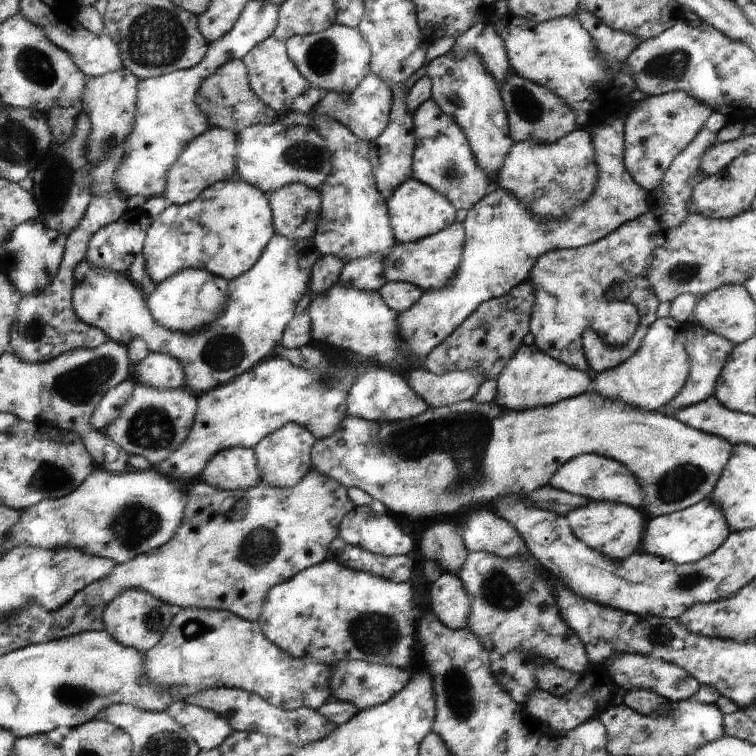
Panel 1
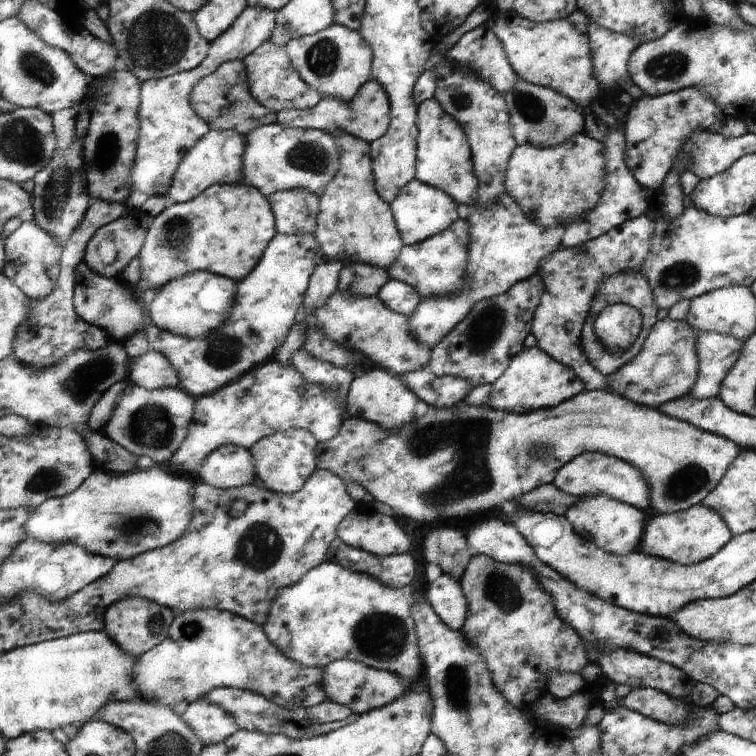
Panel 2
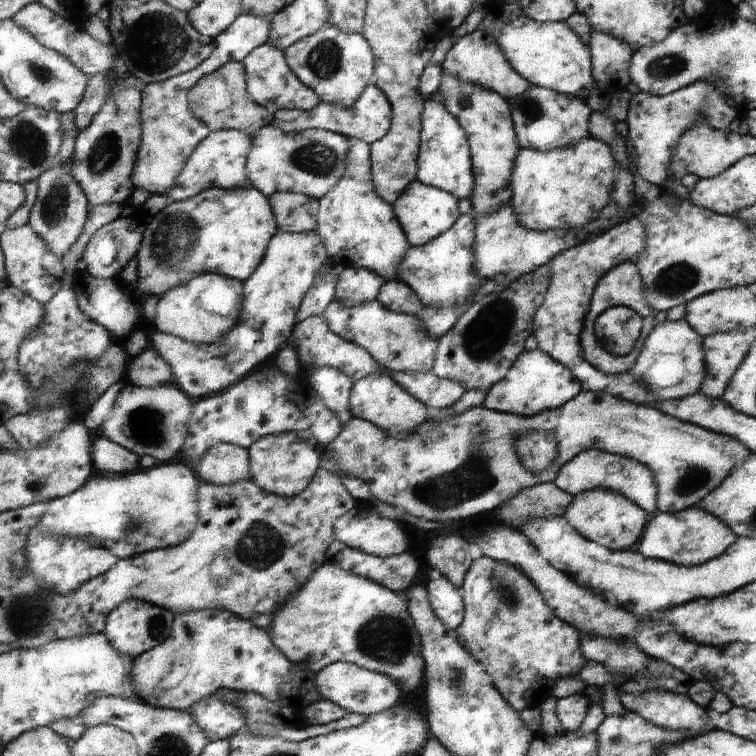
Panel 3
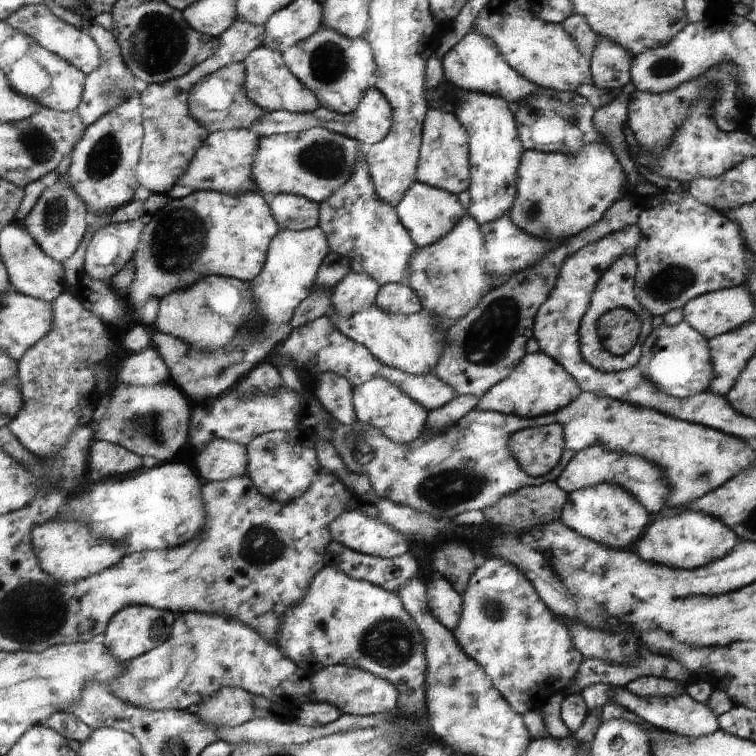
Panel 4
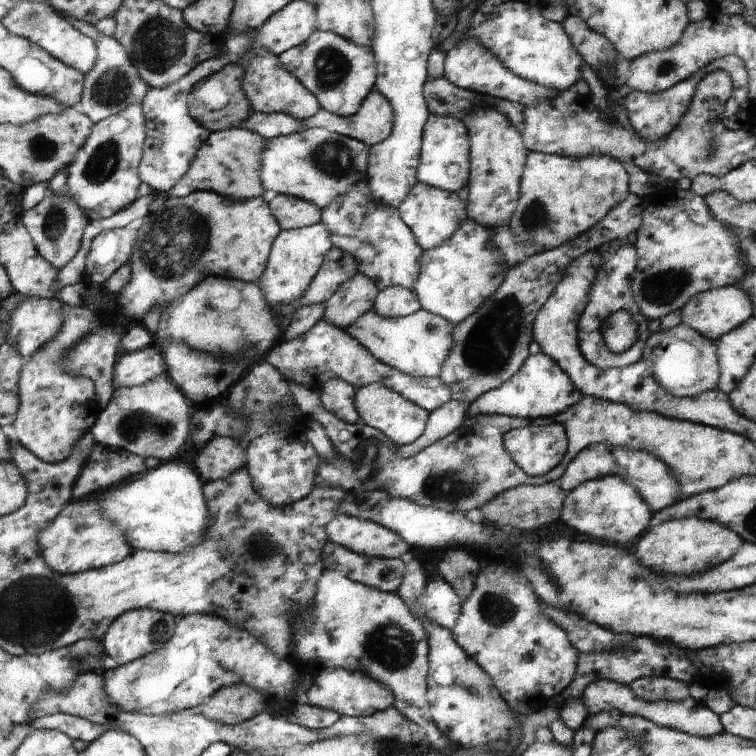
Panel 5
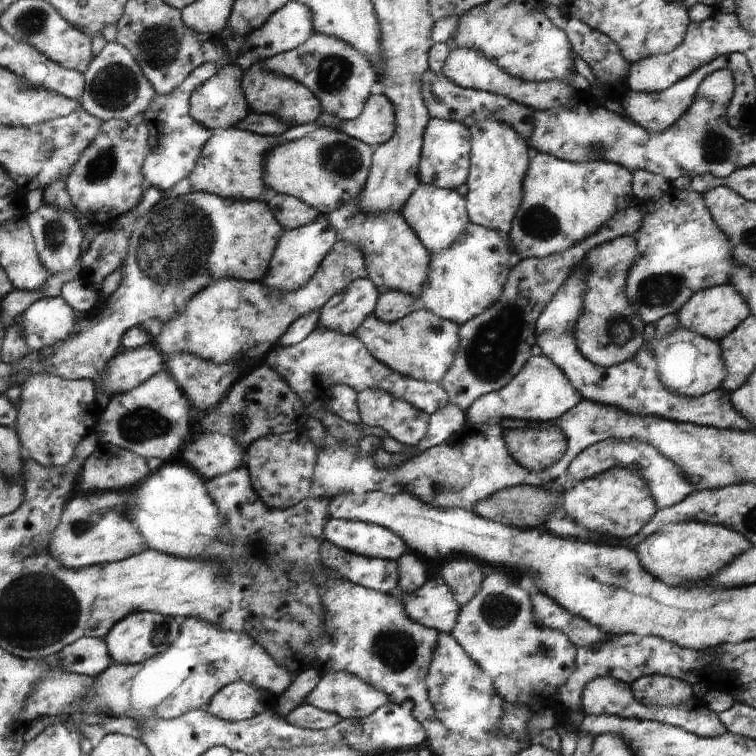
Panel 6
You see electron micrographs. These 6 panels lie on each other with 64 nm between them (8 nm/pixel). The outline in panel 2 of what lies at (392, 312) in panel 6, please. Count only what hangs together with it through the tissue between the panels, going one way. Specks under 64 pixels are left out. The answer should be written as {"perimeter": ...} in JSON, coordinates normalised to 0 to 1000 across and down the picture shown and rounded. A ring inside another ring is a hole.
{"perimeter":[[[515,369],[515,373],[504,381],[500,390],[508,401],[520,409],[521,413],[542,418],[557,402],[557,388],[546,380],[524,369]]]}

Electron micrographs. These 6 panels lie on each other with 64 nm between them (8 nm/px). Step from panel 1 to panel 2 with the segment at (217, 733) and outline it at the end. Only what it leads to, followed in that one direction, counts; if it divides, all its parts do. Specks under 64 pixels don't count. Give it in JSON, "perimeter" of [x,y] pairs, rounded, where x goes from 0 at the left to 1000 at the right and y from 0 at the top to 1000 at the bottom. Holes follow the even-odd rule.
{"perimeter":[[[275,923],[253,931],[243,947],[275,987],[300,981],[320,964],[307,942],[299,942],[299,937],[291,937],[291,931],[280,931]]]}

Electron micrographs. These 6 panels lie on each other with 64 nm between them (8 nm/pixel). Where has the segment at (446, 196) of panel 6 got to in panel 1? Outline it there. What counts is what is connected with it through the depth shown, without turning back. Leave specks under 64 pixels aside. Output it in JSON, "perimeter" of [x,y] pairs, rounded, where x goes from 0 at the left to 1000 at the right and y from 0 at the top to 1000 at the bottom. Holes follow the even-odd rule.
{"perimeter":[[[548,235],[532,242],[521,253],[521,257],[513,262],[513,272],[526,321],[550,321],[552,317],[577,311],[587,302],[599,299],[603,291],[604,275],[599,267],[578,251],[569,249],[569,245],[558,243]]]}

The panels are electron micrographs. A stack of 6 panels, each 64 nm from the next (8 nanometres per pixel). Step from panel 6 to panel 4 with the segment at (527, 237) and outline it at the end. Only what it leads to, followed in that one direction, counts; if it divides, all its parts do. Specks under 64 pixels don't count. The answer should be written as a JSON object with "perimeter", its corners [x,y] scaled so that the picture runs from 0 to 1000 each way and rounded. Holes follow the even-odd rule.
{"perimeter":[[[775,190],[767,201],[759,204],[694,197],[685,234],[684,262],[673,284],[685,302],[720,317],[739,319],[767,310],[794,294],[806,275],[832,254],[828,230],[808,193],[802,190]]]}

